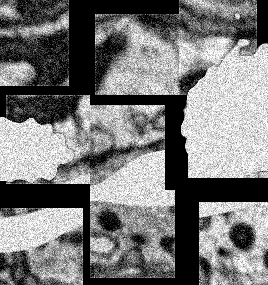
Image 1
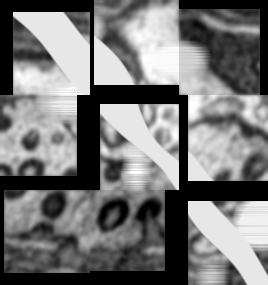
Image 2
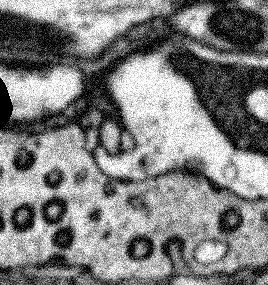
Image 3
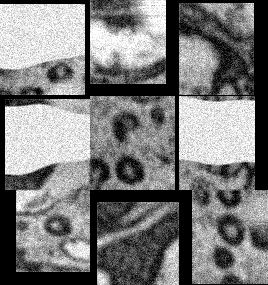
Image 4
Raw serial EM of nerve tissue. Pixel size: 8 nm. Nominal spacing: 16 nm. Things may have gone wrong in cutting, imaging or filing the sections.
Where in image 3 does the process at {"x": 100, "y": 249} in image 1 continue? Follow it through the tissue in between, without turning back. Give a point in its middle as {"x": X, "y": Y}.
{"x": 209, "y": 253}

